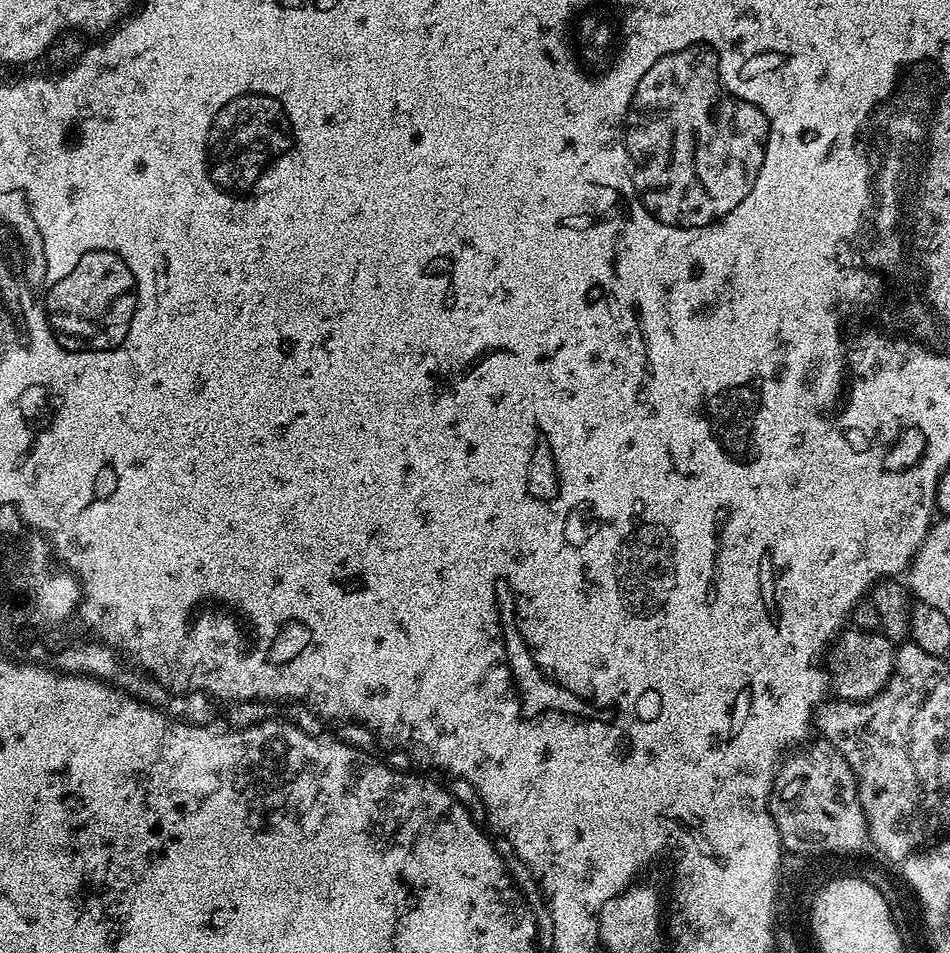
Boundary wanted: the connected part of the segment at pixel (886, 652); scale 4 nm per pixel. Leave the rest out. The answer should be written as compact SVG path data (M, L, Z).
M849 627L840 633L826 656L826 668L830 673L830 684L835 695L842 700L869 700L888 685L894 670L896 648L883 631L861 631Z

